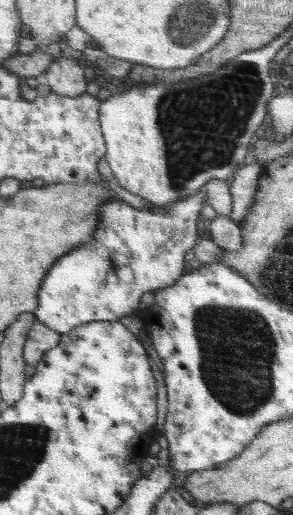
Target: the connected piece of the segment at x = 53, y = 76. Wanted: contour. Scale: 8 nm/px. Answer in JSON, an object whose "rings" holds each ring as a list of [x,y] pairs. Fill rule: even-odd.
{"rings":[[[58,59],[46,75],[53,92],[65,97],[79,97],[89,89],[87,69],[82,68],[76,59]]]}

